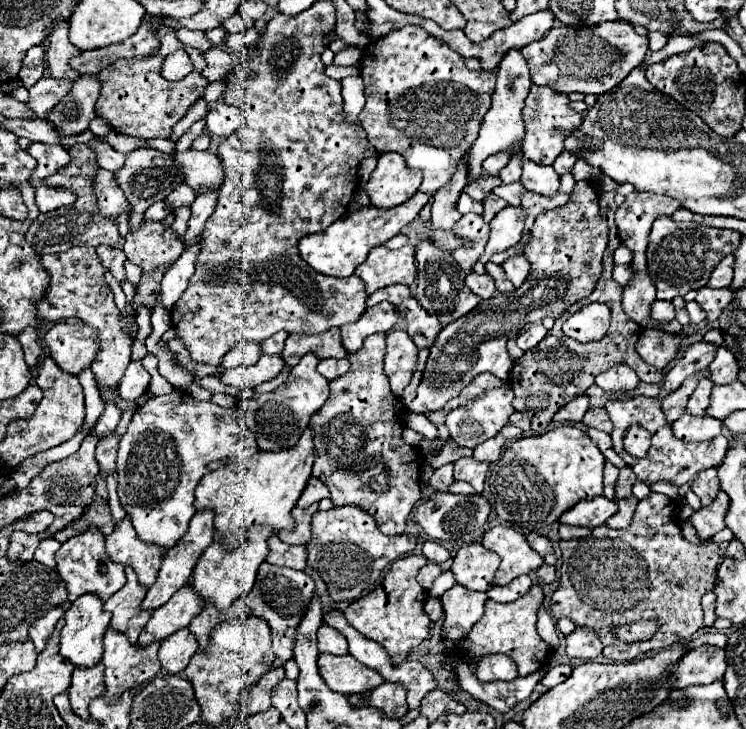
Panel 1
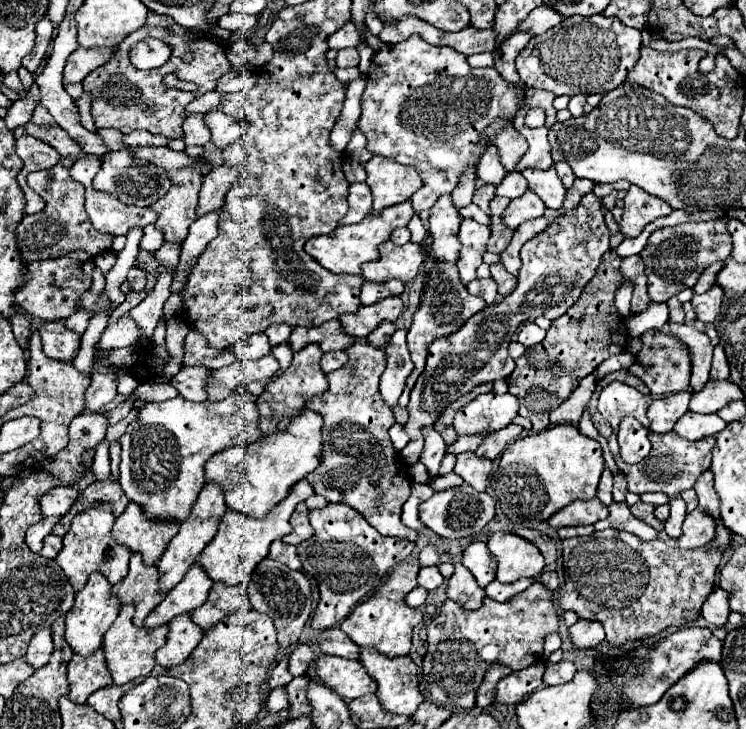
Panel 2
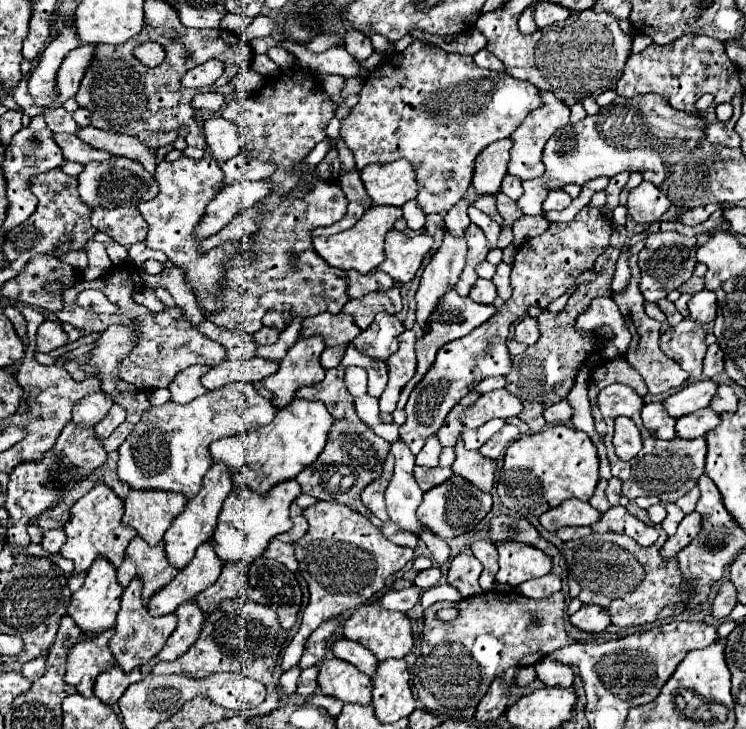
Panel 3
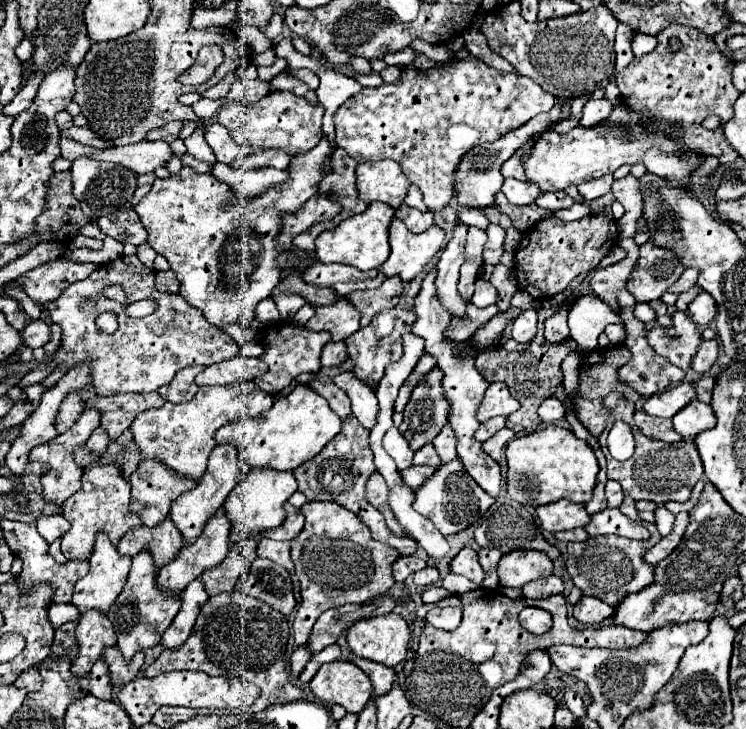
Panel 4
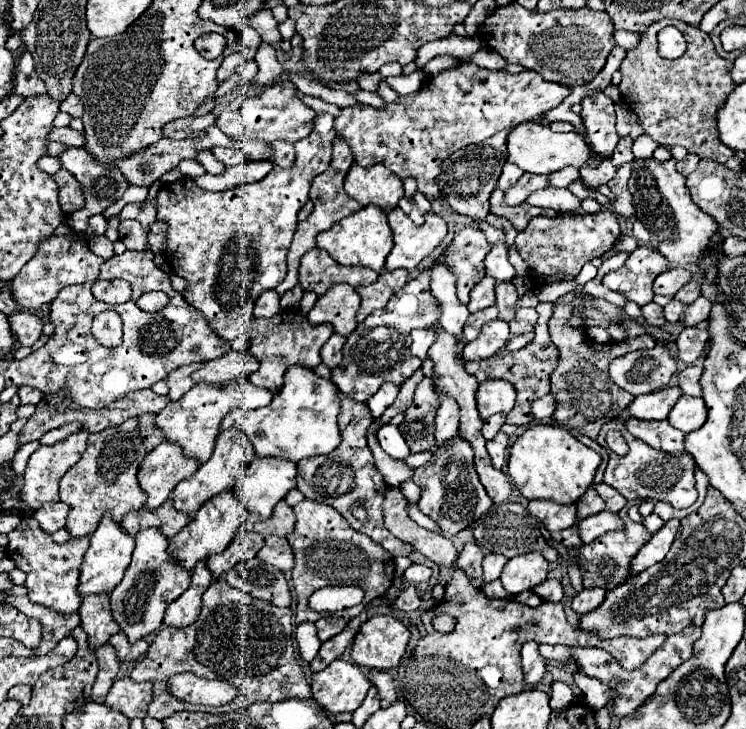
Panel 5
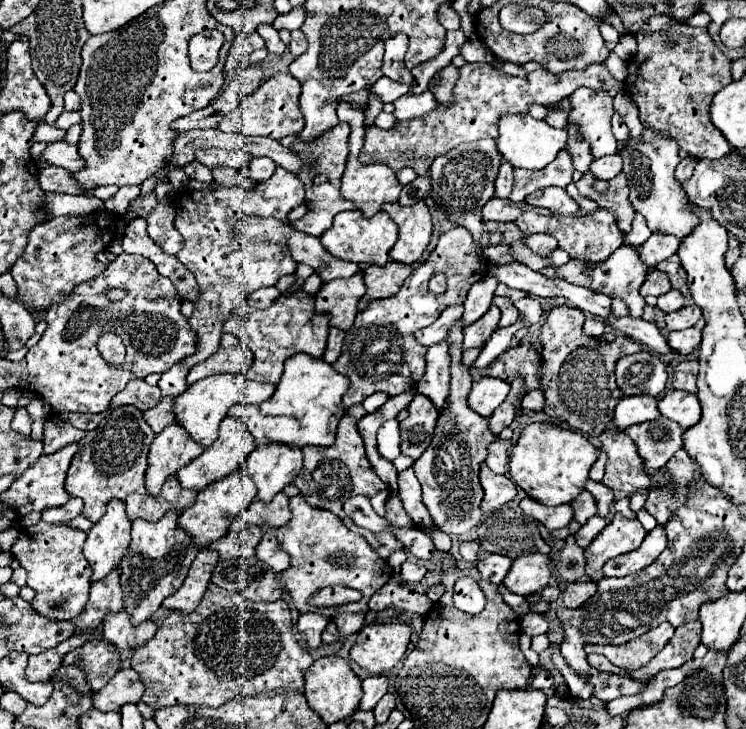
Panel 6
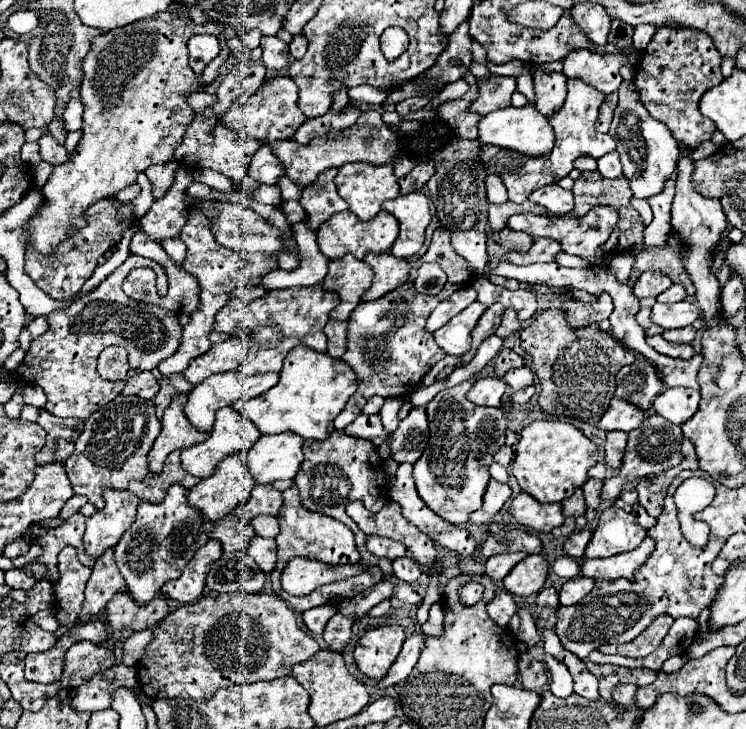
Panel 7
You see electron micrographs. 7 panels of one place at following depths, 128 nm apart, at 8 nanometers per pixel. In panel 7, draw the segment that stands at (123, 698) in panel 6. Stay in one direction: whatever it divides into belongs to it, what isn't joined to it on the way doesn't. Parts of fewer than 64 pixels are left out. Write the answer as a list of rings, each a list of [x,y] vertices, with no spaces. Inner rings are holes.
[[[116,664],[104,672],[98,672],[96,676],[92,676],[92,680],[86,680],[80,688],[76,688],[70,704],[76,712],[108,710],[112,702],[112,692],[118,686],[134,688],[136,684],[138,684],[136,668]]]

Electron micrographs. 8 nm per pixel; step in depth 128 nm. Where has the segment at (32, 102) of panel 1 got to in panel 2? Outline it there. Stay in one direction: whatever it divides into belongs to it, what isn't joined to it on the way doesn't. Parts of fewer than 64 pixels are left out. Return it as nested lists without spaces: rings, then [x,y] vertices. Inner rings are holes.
[[[32,84],[32,92],[26,96],[26,98],[20,98],[16,102],[12,102],[12,106],[8,108],[8,114],[6,114],[6,126],[8,130],[14,130],[18,126],[24,126],[26,122],[30,122],[30,116],[34,112],[34,106],[40,102],[40,94],[38,94],[38,88],[36,84]]]

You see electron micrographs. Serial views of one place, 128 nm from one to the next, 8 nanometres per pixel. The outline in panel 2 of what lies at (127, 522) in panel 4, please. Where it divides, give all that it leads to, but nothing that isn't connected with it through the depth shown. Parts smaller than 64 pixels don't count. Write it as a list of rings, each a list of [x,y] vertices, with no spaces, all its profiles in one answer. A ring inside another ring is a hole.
[[[96,502],[92,508],[86,508],[74,516],[68,534],[64,536],[64,548],[56,556],[56,562],[64,570],[76,592],[84,588],[92,572],[102,572],[110,584],[120,582],[128,574],[128,560],[132,552],[128,552],[128,548],[120,548],[120,544],[112,540],[114,520],[116,516],[112,512],[112,504],[108,502]]]

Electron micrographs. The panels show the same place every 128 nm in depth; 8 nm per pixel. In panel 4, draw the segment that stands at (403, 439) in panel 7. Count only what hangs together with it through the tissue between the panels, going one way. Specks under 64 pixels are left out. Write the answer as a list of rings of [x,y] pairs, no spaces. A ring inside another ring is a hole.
[[[438,368],[428,372],[414,388],[404,410],[400,432],[406,436],[414,452],[430,444],[448,422],[448,400],[442,394],[440,380],[442,372]]]

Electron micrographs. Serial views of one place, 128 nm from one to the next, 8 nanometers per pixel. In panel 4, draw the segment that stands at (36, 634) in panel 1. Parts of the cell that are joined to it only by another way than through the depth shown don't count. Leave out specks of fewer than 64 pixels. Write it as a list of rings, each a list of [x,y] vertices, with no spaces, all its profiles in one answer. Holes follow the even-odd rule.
[[[26,668],[26,670],[18,676],[18,680],[14,682],[14,686],[16,686],[16,688],[24,688],[24,690],[28,690],[28,692],[36,692],[36,690],[42,686],[42,678],[40,678],[40,674],[38,674],[36,668]]]

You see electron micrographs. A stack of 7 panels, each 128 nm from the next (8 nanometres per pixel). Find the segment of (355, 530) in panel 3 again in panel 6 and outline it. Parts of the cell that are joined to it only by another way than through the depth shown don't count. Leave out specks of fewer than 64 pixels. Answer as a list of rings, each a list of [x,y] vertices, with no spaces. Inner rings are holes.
[[[300,494],[290,498],[290,512],[290,522],[284,524],[284,528],[276,530],[276,538],[280,540],[284,552],[290,556],[290,568],[280,574],[280,580],[298,612],[304,614],[310,610],[318,610],[324,616],[334,618],[340,612],[340,606],[314,608],[310,604],[310,598],[322,588],[332,584],[354,588],[362,592],[362,600],[368,602],[370,596],[390,580],[392,568],[388,566],[388,562],[380,558],[360,534],[350,532],[336,514],[308,506]]]

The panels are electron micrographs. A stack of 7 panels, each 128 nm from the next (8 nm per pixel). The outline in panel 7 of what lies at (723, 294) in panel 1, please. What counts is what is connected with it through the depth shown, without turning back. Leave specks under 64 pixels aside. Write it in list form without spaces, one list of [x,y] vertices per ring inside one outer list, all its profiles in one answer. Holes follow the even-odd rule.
[[[686,300],[676,304],[656,302],[650,316],[650,320],[662,328],[684,328],[684,326],[690,326],[696,318],[700,318],[698,306]]]

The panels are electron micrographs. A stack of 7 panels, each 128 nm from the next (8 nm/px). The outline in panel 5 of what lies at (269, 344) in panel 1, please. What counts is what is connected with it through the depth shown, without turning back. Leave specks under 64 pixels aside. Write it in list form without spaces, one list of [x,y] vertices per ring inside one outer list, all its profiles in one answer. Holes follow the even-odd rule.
[[[276,290],[272,292],[262,292],[254,304],[254,316],[262,316],[262,318],[270,318],[274,314],[280,312],[280,304],[278,304],[280,296]]]

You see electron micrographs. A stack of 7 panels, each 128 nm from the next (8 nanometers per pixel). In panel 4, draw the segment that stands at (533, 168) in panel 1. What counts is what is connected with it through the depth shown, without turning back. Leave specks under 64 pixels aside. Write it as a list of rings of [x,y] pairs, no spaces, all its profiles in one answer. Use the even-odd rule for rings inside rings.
[[[542,192],[538,198],[536,198],[536,204],[540,208],[546,208],[546,210],[560,210],[560,208],[570,208],[574,204],[574,200],[566,194],[566,192]]]

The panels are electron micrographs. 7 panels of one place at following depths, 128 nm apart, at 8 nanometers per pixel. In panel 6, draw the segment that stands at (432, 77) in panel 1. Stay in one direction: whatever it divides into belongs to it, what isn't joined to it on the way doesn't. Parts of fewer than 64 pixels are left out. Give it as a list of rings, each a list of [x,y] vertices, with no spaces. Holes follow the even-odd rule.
[[[466,64],[460,68],[460,80],[454,86],[456,102],[452,106],[438,106],[426,118],[396,122],[392,130],[380,130],[376,126],[366,128],[364,146],[360,152],[360,162],[364,164],[388,164],[392,170],[400,170],[404,166],[412,166],[416,174],[426,174],[432,160],[460,142],[476,142],[480,138],[496,138],[496,122],[502,114],[518,114],[528,112],[532,102],[542,106],[554,104],[562,98],[568,98],[576,88],[586,86],[594,90],[622,90],[624,84],[616,80],[606,64],[592,64],[588,70],[566,70],[562,74],[552,74],[548,70],[536,70],[528,74],[528,78],[508,76],[500,68],[490,64]]]

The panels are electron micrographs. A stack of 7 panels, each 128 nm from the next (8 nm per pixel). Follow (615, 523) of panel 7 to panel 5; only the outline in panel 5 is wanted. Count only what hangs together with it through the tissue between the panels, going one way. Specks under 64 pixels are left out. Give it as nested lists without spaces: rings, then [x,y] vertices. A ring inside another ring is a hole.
[[[622,508],[622,520],[624,520],[624,528],[620,532],[608,532],[608,534],[596,538],[592,544],[580,546],[580,570],[582,570],[582,578],[584,578],[584,588],[600,586],[600,588],[610,590],[632,576],[628,572],[630,560],[650,540],[650,534],[646,532],[646,528],[642,524],[636,524],[628,518],[626,508]]]

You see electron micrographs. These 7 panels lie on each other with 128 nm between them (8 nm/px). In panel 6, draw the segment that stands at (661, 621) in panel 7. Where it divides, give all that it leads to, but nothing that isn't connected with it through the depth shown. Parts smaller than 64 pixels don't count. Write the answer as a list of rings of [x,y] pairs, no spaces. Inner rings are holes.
[[[662,622],[658,628],[654,628],[652,632],[646,632],[644,636],[638,636],[636,640],[630,640],[626,644],[620,646],[612,646],[612,644],[588,644],[586,652],[596,652],[596,654],[604,654],[612,664],[626,668],[626,670],[634,670],[634,668],[642,668],[644,664],[648,664],[664,646],[666,642],[674,636],[674,628],[668,622]]]

